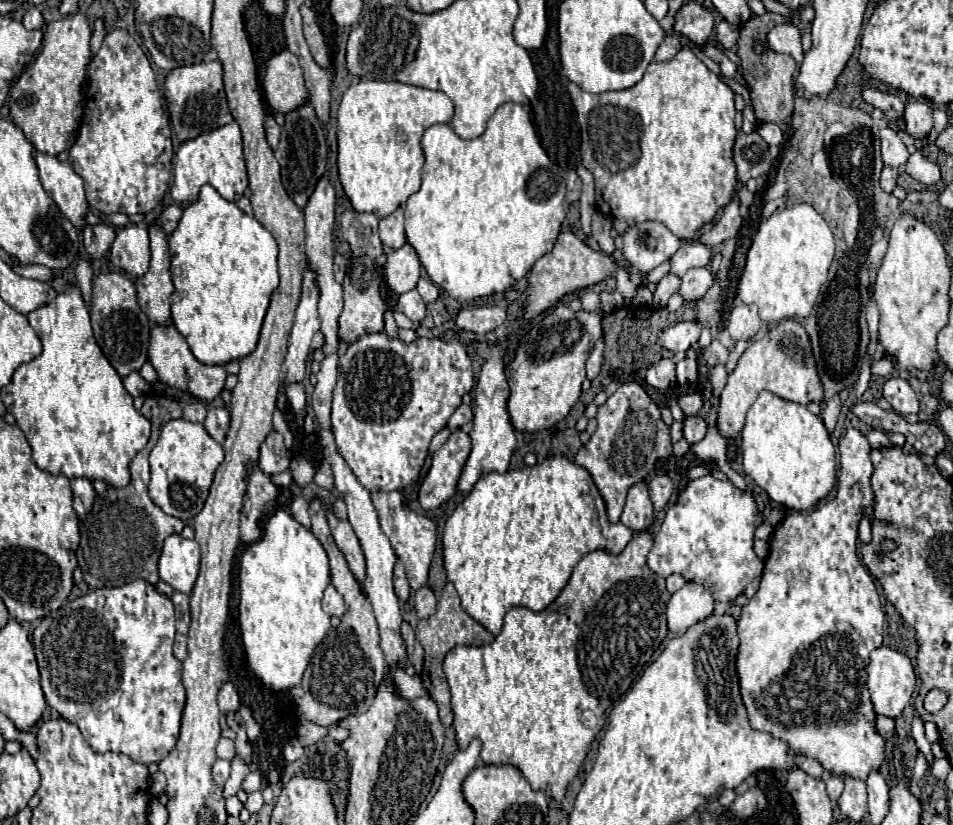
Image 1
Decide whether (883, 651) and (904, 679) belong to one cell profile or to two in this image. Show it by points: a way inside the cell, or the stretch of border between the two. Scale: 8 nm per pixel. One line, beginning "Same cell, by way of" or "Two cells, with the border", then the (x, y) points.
Same cell, by way of (901, 673)

